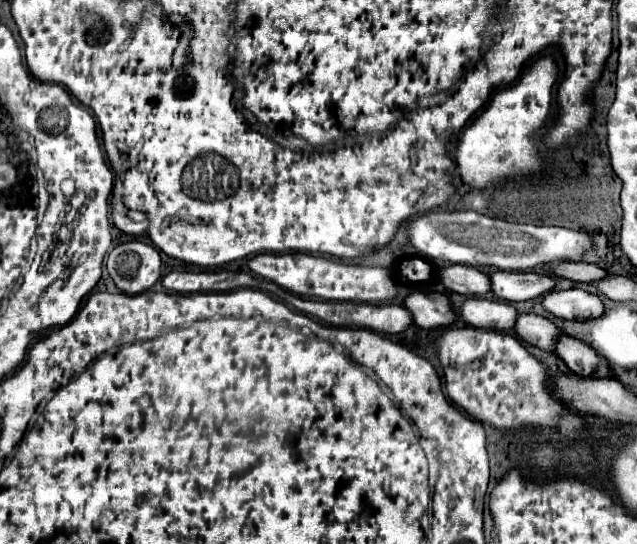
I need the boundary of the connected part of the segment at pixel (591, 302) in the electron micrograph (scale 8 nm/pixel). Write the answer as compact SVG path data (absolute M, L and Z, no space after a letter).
M584 289L552 291L542 297L542 305L556 317L562 319L594 319L604 313L604 303L598 295L592 295Z

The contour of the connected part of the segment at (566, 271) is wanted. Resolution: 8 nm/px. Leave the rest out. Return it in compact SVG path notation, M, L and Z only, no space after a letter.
M566 261L566 263L550 263L546 265L554 275L558 277L566 277L572 281L580 281L580 283L594 283L600 279L610 277L610 273L594 263L574 263L574 261Z

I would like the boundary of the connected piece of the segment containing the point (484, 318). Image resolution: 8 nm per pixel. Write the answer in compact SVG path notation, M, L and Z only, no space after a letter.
M474 297L460 305L458 317L464 319L472 327L494 329L494 331L510 331L516 325L518 311L516 307L486 297Z

